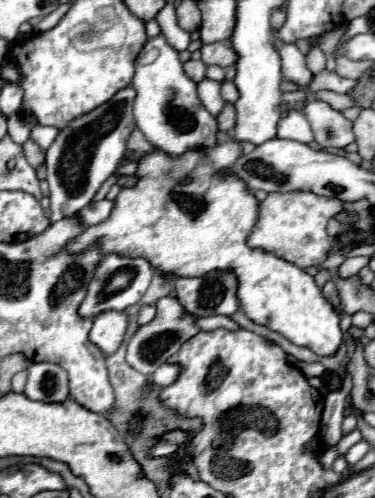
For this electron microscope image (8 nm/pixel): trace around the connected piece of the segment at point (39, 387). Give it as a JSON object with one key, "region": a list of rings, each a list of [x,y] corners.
{"region":[[[31,363],[27,369],[25,395],[33,401],[59,403],[69,397],[65,371],[55,363]]]}

